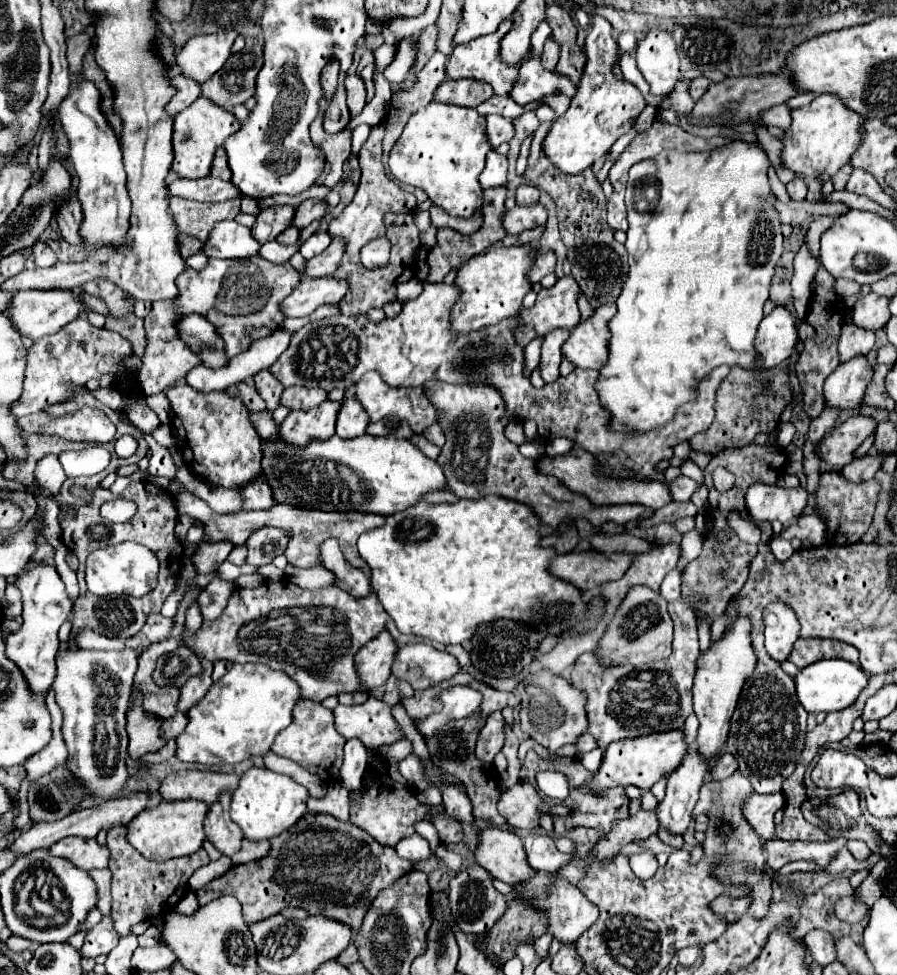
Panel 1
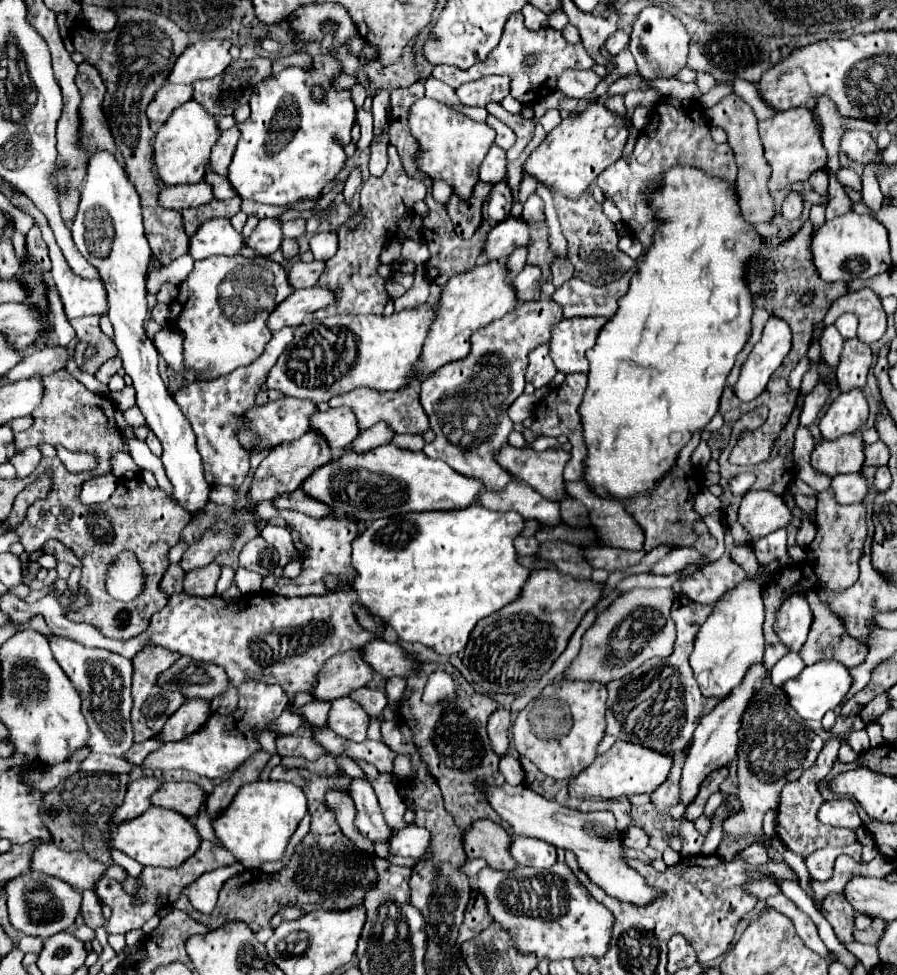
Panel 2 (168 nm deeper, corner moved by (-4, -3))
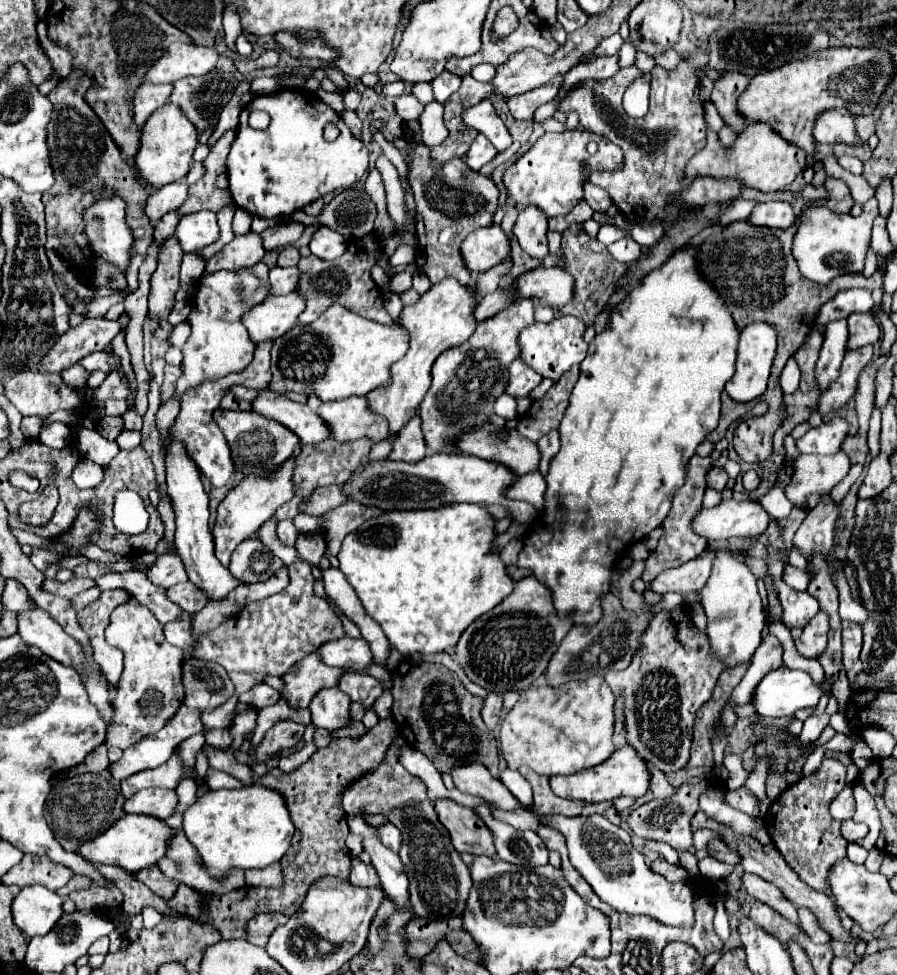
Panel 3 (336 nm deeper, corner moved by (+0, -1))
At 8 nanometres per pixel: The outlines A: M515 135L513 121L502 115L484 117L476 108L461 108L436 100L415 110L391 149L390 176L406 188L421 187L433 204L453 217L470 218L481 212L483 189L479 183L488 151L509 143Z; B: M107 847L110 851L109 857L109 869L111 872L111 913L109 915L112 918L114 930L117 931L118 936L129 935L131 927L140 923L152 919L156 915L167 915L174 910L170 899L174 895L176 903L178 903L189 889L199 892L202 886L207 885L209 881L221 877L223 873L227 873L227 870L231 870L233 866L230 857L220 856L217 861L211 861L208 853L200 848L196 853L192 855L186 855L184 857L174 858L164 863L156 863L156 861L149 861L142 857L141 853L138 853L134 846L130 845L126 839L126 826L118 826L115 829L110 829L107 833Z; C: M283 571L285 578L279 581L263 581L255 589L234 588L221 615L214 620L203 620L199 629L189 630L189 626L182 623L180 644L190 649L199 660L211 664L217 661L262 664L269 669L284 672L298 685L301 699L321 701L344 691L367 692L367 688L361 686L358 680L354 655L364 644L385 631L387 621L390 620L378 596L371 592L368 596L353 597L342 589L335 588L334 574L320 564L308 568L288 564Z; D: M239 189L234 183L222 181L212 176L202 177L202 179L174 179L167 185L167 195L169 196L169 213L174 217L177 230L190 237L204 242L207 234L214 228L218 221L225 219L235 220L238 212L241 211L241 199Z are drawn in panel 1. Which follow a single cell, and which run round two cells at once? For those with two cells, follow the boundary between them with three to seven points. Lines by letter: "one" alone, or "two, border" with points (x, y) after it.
A: two, border (485, 117), (485, 133), (492, 147)
B: two, border (210, 860), (189, 877), (188, 886), (190, 888)
C: two, border (285, 579), (304, 588), (333, 586)
D: two, border (169, 196), (206, 202), (218, 202), (230, 197), (238, 197)

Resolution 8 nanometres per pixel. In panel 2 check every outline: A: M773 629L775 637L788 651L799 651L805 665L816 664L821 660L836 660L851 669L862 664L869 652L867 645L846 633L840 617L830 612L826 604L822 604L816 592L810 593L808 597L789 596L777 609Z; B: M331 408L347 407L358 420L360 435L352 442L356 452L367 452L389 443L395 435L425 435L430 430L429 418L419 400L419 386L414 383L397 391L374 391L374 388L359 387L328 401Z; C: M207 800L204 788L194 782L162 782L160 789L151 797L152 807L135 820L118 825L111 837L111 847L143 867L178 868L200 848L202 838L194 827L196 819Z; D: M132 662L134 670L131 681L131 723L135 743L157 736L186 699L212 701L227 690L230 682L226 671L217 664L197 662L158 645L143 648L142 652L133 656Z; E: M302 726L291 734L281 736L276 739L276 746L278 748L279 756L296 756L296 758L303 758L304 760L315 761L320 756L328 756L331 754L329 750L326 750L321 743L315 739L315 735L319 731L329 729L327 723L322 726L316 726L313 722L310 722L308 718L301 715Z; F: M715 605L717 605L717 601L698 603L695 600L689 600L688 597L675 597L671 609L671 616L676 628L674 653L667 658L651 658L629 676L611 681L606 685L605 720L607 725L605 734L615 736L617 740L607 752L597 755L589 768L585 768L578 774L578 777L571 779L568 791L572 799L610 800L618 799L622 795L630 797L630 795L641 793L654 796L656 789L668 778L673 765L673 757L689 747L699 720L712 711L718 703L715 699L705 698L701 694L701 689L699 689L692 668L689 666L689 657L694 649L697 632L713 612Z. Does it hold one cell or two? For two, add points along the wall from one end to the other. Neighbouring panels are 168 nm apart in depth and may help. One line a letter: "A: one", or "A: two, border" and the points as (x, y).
A: two, border (807, 597), (806, 601), (812, 618), (805, 642), (799, 648), (799, 651)
B: two, border (360, 431), (382, 421), (397, 434)
C: two, border (152, 806), (173, 809), (192, 819)
D: two, border (181, 657), (156, 678), (156, 683), (161, 688), (179, 691), (186, 698)
E: one
F: two, border (617, 739), (638, 743), (658, 751), (666, 751), (673, 756)

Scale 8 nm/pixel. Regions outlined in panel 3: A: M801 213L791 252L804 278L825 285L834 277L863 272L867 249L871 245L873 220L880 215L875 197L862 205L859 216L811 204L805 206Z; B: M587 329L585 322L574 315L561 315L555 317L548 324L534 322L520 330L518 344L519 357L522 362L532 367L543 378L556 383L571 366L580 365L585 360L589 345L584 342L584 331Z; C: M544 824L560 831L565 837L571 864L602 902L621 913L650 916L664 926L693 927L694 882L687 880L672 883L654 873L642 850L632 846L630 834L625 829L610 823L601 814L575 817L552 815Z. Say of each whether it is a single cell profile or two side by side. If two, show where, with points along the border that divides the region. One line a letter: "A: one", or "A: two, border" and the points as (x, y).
A: one
B: one
C: one

